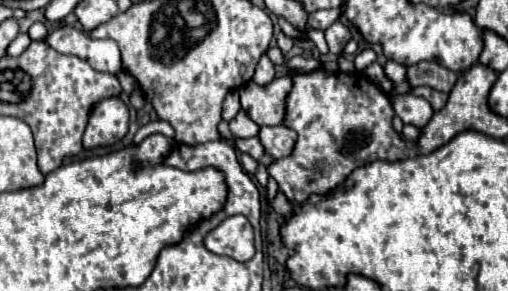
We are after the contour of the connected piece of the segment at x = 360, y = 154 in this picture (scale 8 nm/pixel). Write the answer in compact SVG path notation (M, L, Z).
M320 69L294 77L294 87L286 97L284 125L298 133L290 157L266 165L268 175L276 179L280 191L296 211L310 195L332 195L348 175L374 161L404 161L410 157L408 143L392 127L390 97L382 93L362 73L324 75Z

